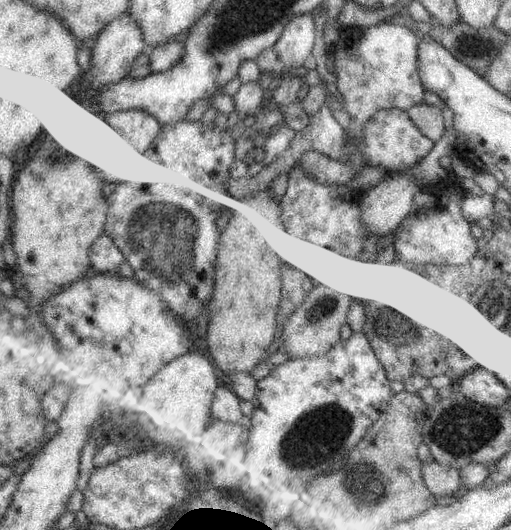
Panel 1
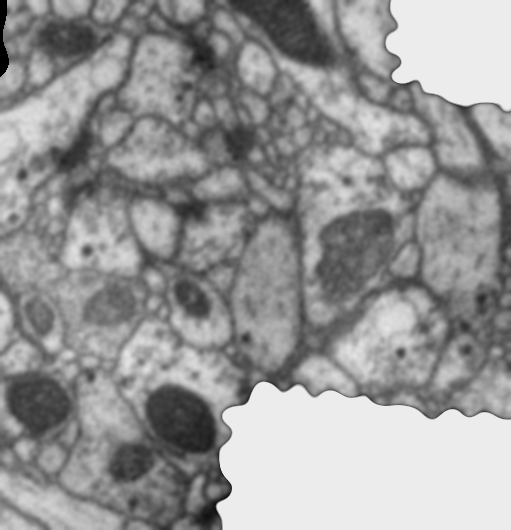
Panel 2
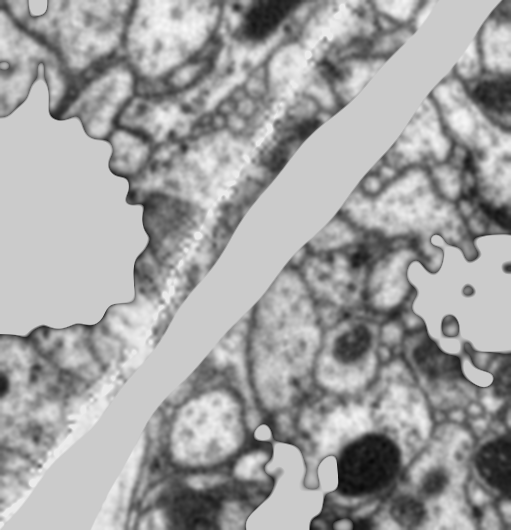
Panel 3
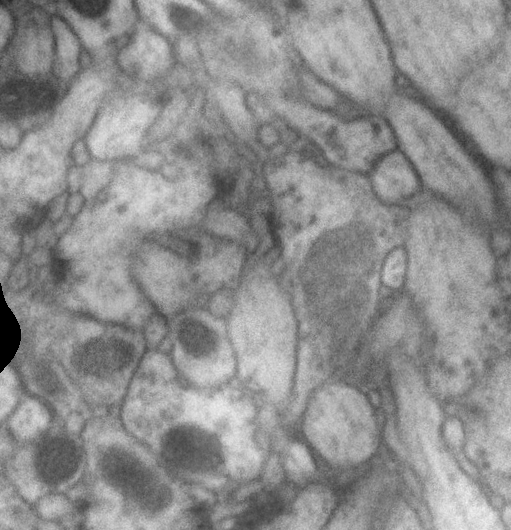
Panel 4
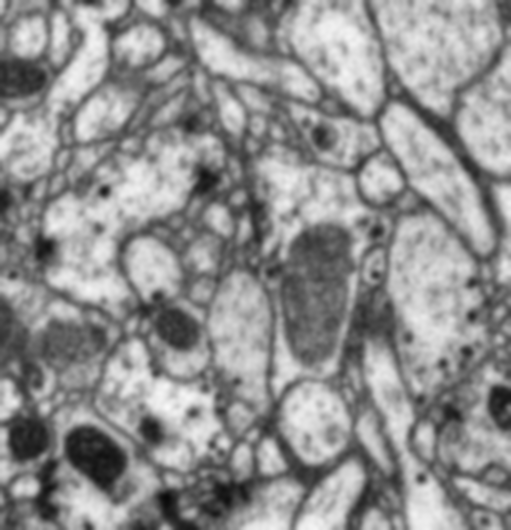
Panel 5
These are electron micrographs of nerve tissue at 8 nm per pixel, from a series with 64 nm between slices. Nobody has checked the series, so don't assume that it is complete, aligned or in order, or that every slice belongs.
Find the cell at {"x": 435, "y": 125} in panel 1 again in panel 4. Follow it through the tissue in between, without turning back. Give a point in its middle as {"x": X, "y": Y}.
{"x": 96, "y": 175}

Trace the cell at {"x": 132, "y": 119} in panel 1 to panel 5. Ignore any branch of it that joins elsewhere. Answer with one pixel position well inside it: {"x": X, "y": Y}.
{"x": 380, "y": 180}

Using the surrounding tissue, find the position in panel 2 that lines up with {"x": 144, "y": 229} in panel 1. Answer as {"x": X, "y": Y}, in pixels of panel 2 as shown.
{"x": 375, "y": 236}

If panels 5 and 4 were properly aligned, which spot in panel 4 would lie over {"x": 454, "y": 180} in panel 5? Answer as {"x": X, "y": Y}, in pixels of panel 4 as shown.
{"x": 470, "y": 179}

